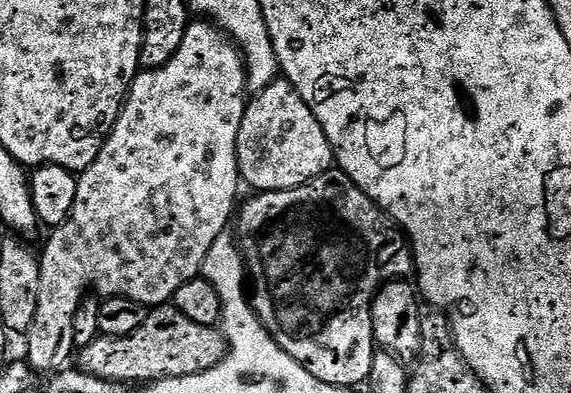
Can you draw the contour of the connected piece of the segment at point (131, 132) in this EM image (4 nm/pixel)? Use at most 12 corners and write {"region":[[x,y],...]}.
{"region":[[240,49],[138,72],[40,254],[30,368],[89,294],[156,307],[238,208]]}

